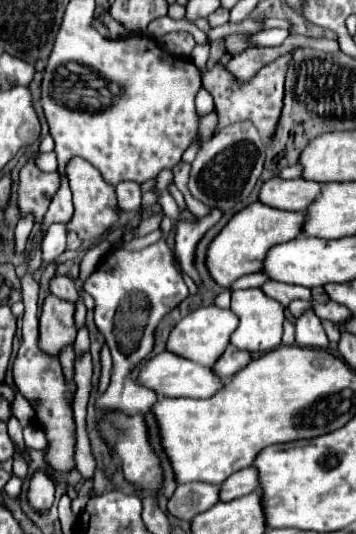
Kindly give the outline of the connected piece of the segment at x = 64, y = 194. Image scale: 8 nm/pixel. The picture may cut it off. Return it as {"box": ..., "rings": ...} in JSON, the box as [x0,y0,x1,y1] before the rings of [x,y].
{"box":[43,175,75,229],"rings":[[[61,175],[61,185],[59,185],[59,191],[55,193],[55,197],[51,199],[49,211],[45,213],[43,229],[47,229],[51,223],[67,223],[73,217],[73,211],[75,211],[75,207],[73,207],[71,189],[69,189],[67,177]]]}

